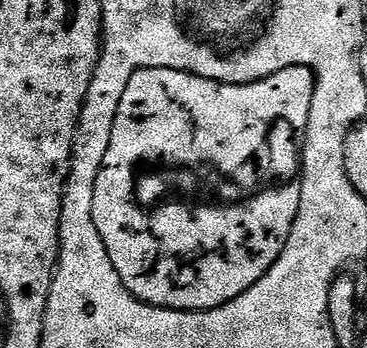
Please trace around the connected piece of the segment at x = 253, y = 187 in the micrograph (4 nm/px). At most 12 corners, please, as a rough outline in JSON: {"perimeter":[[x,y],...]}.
{"perimeter":[[303,77],[127,79],[91,223],[123,287],[245,295],[301,219]]}

